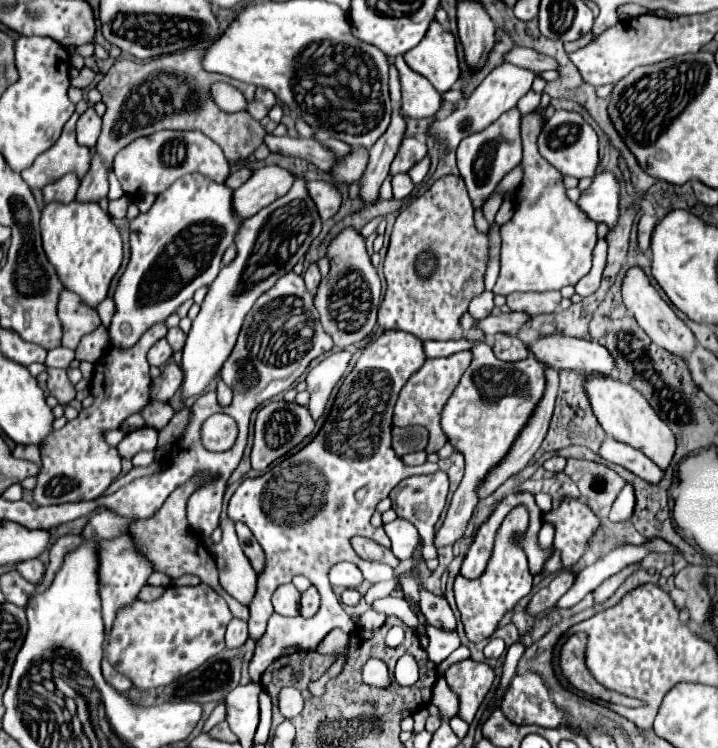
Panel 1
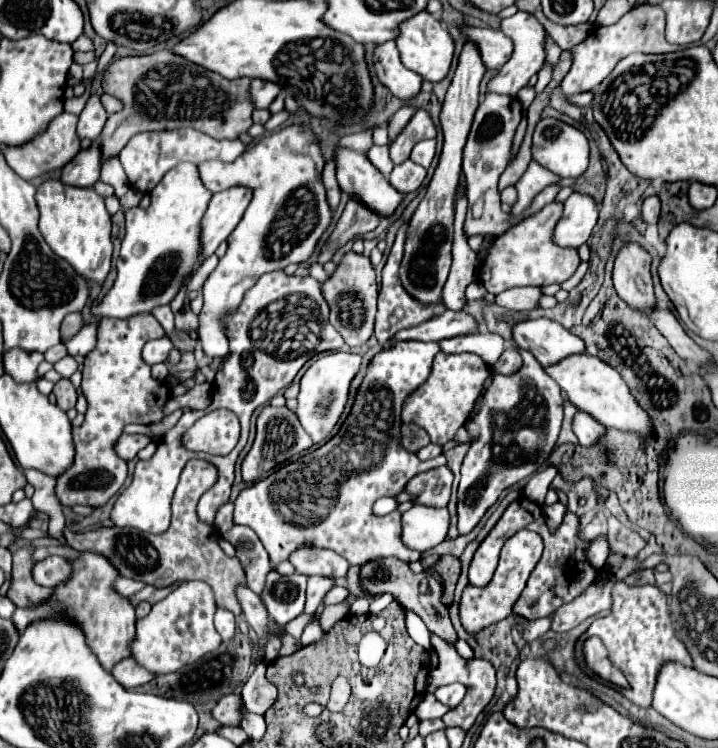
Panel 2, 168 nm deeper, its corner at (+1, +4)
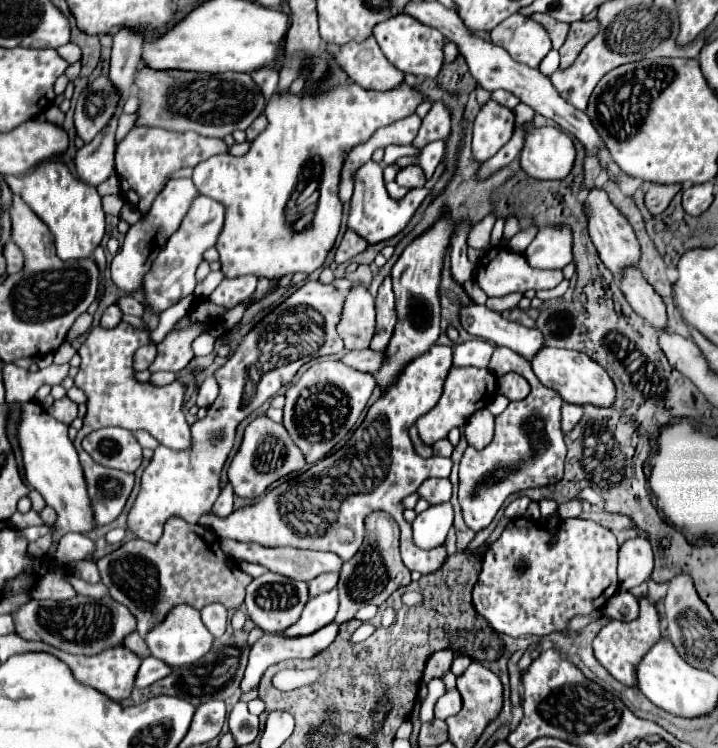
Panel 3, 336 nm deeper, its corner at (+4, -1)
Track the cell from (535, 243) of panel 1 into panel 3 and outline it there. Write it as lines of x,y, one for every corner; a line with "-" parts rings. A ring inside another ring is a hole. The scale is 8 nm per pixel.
493,247
483,255
483,259
481,259
479,267
477,267
477,273
475,273
475,281
479,283
479,287
489,297
503,297
503,295
509,295
509,293
515,293
515,291
523,293
527,289
535,289
535,291
553,289
555,285
559,285
563,281
563,273
561,271
531,269
523,255
517,255
507,247

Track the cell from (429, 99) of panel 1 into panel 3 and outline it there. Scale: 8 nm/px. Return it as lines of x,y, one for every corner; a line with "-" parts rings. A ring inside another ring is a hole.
367,37
359,43
351,41
347,45
327,45
327,53
331,53
347,77
363,89
383,91
403,83
403,73
399,73
399,69
383,57
375,37

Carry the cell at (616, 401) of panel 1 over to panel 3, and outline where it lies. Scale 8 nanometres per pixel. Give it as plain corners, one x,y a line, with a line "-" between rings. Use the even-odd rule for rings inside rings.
543,347
531,359
531,369
545,387
555,389
567,403
575,403
575,405
591,403
595,407
609,407
615,399
615,385
613,385
611,377
593,359
585,357
579,351

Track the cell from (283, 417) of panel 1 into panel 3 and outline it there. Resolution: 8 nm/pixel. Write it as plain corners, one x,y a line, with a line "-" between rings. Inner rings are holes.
259,415
245,427
239,451
229,465
229,481
235,489
235,495
255,499
261,497
277,479
301,469
305,469
303,455
299,449
295,449
291,437
287,437
287,429
283,429
281,423
273,423
267,415

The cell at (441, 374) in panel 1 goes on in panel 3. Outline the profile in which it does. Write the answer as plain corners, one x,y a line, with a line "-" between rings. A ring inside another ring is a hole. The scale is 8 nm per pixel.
453,367
451,373
447,375
443,397
439,399
439,405
431,413
427,413
427,417
421,417
417,421
417,429
419,429
421,439
427,445
433,445
435,441
445,439
447,433
453,427
463,427
467,423
467,419
475,411
487,407
487,403
493,397
493,389
497,393
497,377
493,377
493,373
489,369
479,369
479,367

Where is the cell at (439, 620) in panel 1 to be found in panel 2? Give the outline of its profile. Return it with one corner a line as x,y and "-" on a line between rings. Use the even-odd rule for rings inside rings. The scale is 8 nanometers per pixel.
430,634
430,642
432,642
432,646
436,648
440,662
438,662
438,666
430,672
428,692
434,692
434,688
444,686
444,684
452,684
452,682
464,684
464,686
466,686
466,696
464,696
464,700
462,700
456,708
452,708
450,712
446,712
446,714
442,716
442,720
444,720
446,728
448,728
448,726
460,726
462,730
468,730
468,728
474,724
476,716
484,710
484,706
486,706
486,704
492,700
492,696
494,696
496,670
494,670
494,666
492,666
488,660
482,658
470,658
470,660
466,660
466,658
462,658
462,656
456,652
454,644
442,640
442,638
436,636
436,634

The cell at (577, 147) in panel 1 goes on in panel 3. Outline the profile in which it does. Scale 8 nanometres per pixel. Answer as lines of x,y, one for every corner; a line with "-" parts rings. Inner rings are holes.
529,127
519,155
521,169
535,179
563,179
575,161
569,135
557,127

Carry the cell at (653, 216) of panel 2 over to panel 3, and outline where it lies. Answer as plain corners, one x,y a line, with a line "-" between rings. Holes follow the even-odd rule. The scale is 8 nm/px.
653,185
645,195
645,205
651,211
651,215
663,213
679,189
681,185

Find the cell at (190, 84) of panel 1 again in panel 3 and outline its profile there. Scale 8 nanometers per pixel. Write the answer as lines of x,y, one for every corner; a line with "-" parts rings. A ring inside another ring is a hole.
141,67
135,77
137,95
141,99
139,125
163,127
171,131
195,131
205,137
231,135
237,129
247,129
265,109
265,97
247,73
179,73
155,71

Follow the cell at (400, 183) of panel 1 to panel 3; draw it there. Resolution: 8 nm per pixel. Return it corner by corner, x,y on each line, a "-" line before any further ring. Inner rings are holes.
407,165
407,167
399,169
395,181
401,187
415,189
415,187
423,187
425,185
425,175
423,175
423,169
419,165

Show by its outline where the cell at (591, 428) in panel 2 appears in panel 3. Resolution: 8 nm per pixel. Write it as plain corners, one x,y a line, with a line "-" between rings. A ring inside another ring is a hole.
563,403
561,407
561,427
563,431
571,431
573,425
579,421
579,417
583,415
583,409
579,405
571,405
571,403

